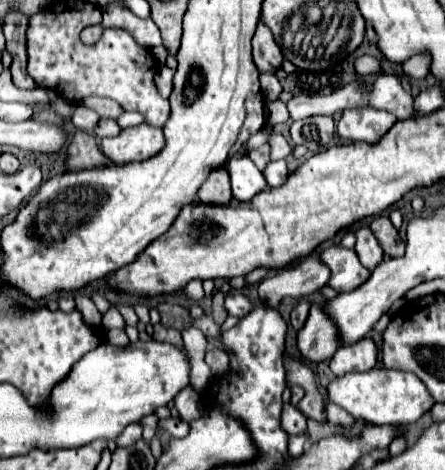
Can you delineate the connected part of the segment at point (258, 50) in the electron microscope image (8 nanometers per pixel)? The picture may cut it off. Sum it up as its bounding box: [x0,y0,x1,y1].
[252,24,284,72]

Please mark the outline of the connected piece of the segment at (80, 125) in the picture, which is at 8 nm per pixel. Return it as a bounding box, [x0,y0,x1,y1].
[72,106,100,132]

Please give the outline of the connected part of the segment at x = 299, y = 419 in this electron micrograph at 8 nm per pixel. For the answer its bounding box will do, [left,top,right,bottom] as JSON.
[282,404,306,434]

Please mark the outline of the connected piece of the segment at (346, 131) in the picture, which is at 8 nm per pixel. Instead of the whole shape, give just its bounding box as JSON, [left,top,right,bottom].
[338,106,398,144]

